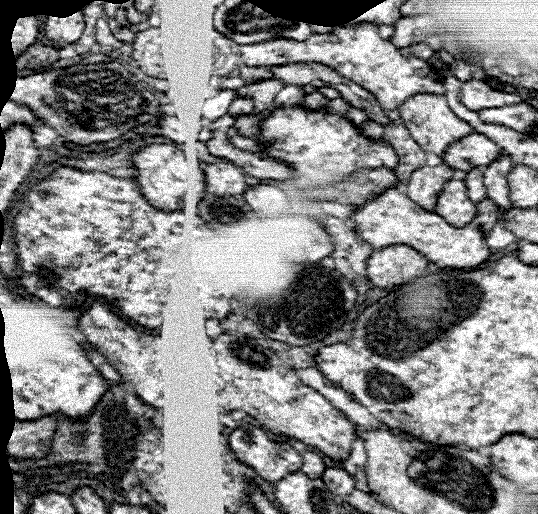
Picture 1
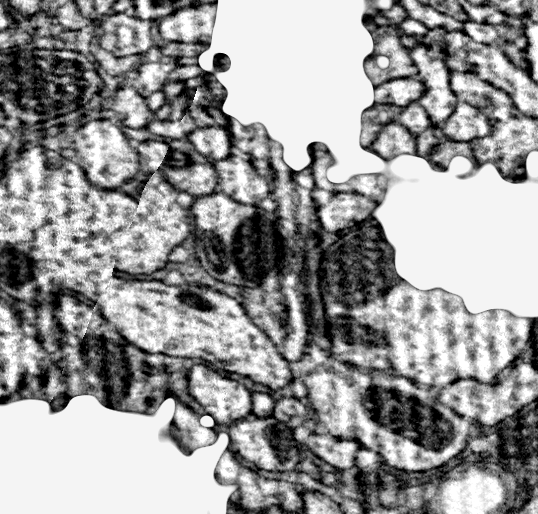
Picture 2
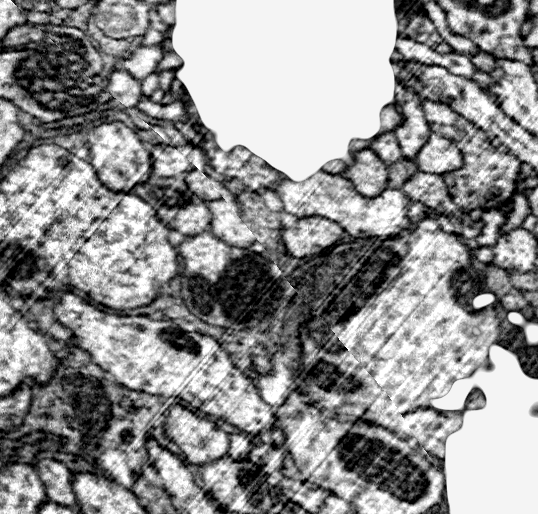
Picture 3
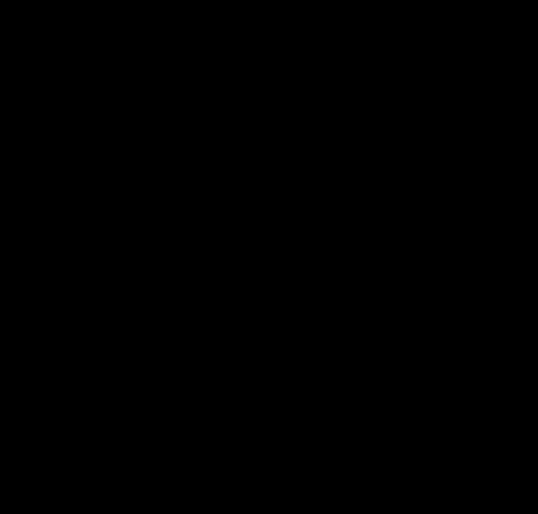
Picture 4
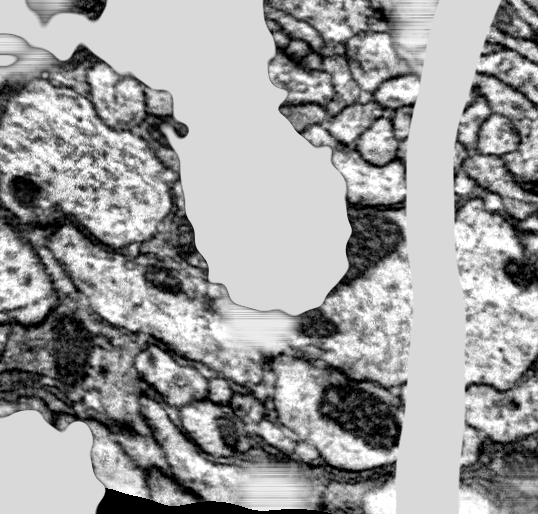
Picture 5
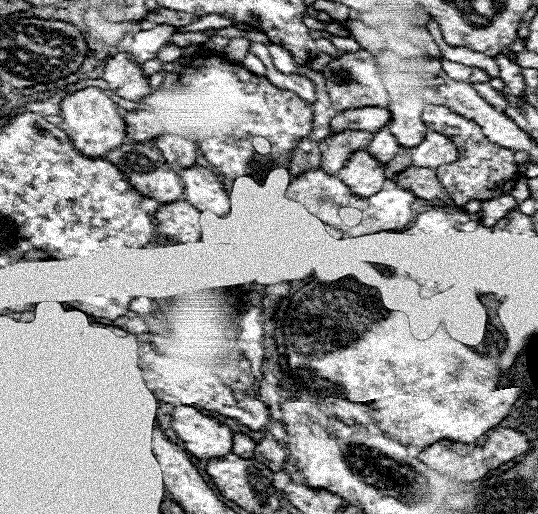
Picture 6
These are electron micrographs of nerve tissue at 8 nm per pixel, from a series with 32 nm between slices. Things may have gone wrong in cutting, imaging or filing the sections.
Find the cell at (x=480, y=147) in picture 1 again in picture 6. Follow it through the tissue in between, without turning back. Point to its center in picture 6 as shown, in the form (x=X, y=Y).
(x=374, y=119)

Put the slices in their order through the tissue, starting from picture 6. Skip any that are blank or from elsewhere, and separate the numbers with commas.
6, 2, 3, 5, 1

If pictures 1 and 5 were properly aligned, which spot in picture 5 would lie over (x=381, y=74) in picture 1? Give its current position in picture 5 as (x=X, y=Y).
(x=327, y=9)

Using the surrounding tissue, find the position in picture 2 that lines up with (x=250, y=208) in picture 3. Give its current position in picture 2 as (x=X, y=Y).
(x=281, y=187)

